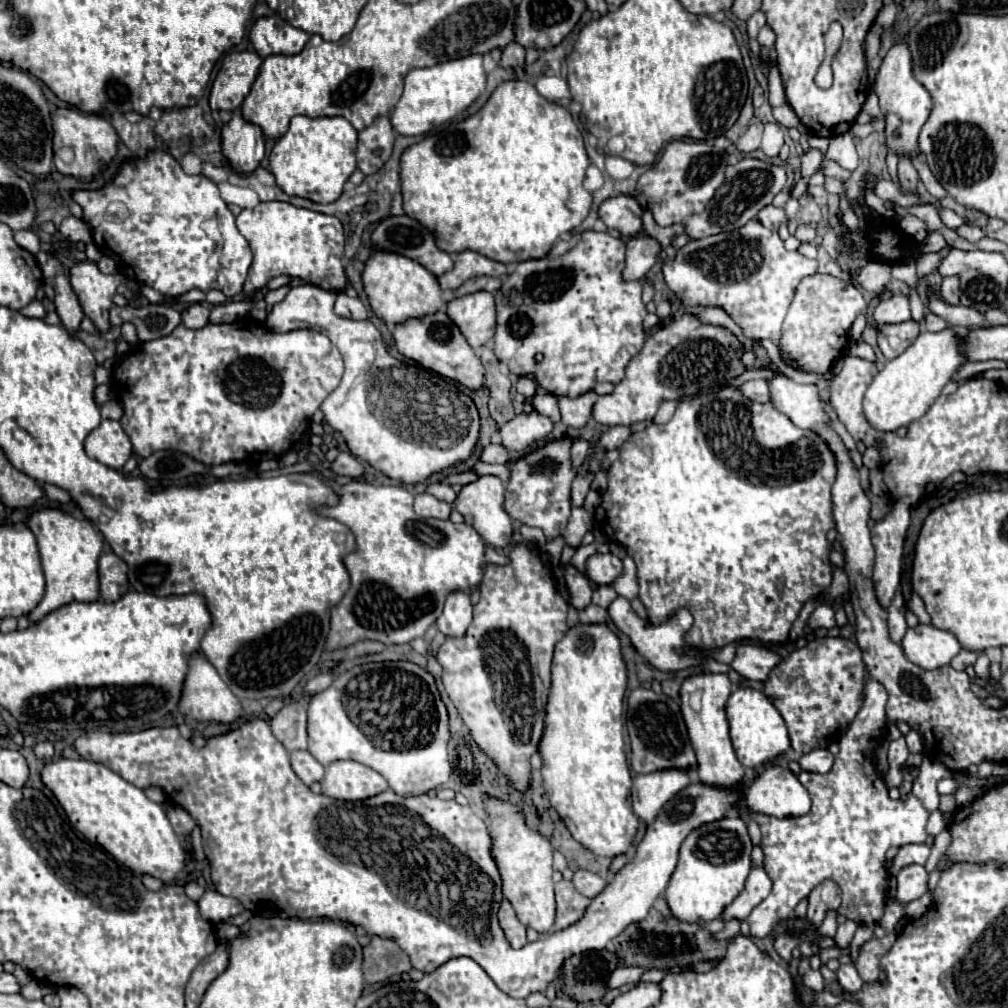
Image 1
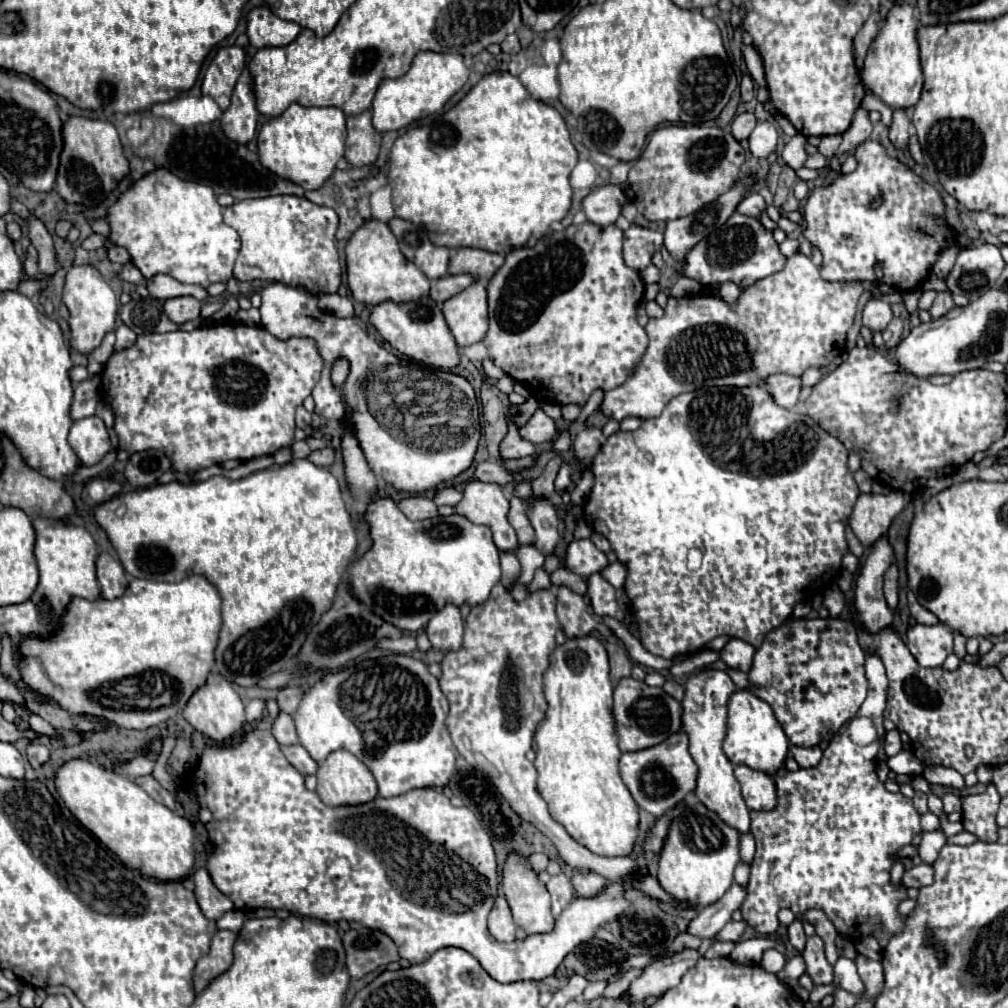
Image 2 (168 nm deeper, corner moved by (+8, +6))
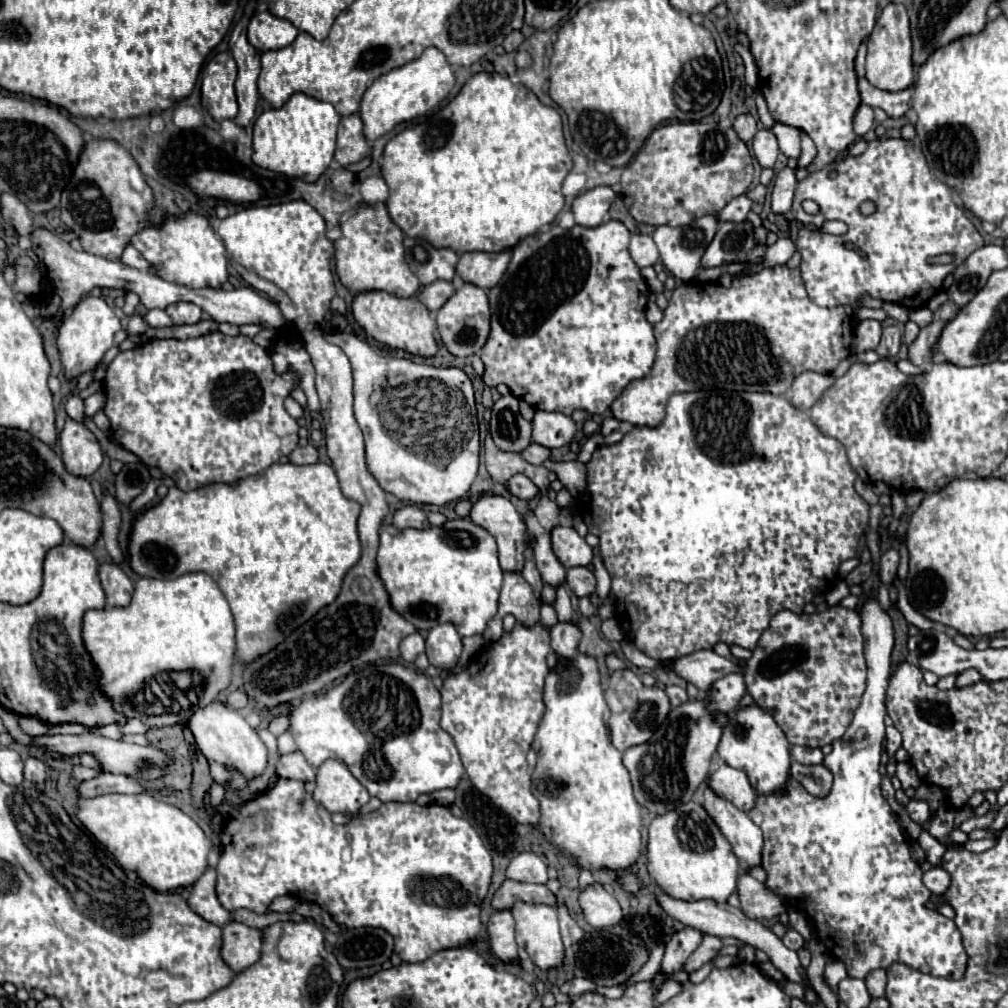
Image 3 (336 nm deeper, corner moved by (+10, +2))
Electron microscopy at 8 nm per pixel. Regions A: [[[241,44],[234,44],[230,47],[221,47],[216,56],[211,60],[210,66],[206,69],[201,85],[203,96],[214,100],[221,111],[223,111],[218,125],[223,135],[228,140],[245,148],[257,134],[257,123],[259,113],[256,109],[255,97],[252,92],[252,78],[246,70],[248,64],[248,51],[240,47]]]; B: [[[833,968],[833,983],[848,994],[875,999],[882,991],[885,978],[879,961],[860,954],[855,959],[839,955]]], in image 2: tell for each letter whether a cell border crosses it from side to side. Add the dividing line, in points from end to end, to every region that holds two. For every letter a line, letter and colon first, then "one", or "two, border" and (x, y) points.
A: two, border (245, 68), (235, 82), (230, 95), (230, 102), (224, 111)
B: two, border (853, 959), (857, 975), (864, 985), (864, 994)

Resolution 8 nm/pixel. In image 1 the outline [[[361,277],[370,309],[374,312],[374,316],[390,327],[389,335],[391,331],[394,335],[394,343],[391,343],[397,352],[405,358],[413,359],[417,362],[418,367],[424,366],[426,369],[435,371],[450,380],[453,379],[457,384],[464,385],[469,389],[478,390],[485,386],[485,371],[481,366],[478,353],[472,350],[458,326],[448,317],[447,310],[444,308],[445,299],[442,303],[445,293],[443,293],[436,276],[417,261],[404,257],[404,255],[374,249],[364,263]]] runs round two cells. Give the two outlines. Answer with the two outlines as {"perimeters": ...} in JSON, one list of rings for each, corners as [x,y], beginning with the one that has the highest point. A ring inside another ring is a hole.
{"perimeters":[[[[374,249],[364,263],[362,285],[370,309],[388,327],[404,323],[411,317],[424,317],[445,307],[445,297],[438,278],[412,259],[399,253]]],[[[446,308],[424,317],[406,319],[404,323],[390,327],[389,335],[391,331],[394,335],[394,343],[391,343],[395,350],[403,357],[413,359],[418,367],[424,366],[472,390],[485,386],[485,371],[481,366],[478,353],[472,350],[458,326],[448,317]]]]}

